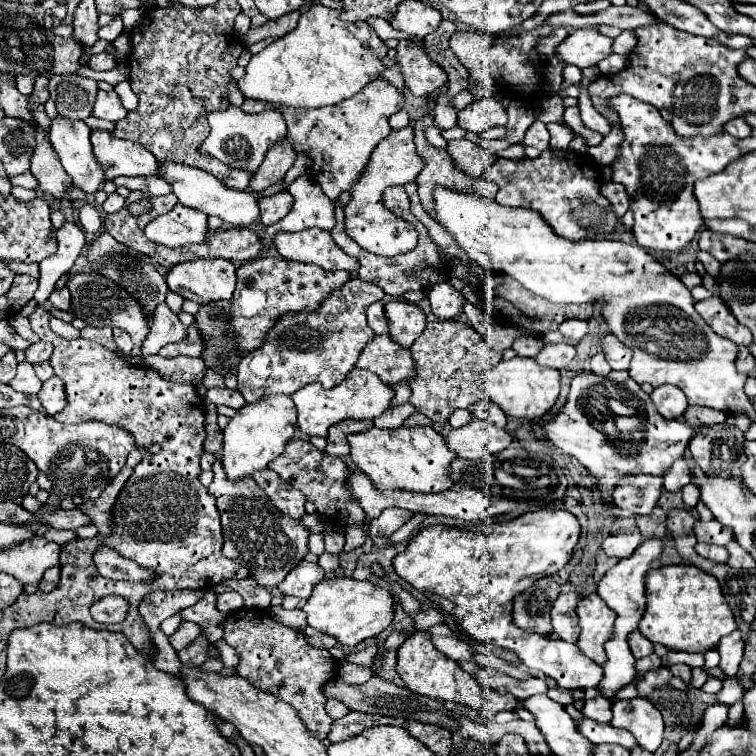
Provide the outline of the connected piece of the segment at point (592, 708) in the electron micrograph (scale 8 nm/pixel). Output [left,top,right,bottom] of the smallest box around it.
[582,693,612,723]

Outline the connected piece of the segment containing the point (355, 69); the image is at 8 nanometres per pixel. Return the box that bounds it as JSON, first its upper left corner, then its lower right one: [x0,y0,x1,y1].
[238,5,388,105]

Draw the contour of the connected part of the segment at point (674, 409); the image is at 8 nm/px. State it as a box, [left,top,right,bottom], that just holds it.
[652,385,688,419]

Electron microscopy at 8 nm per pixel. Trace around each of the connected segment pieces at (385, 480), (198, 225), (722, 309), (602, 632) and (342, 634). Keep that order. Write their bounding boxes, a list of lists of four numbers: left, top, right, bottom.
[[348,427,456,493],[144,203,208,249],[696,295,752,345],[576,593,616,665],[302,577,394,647]]

